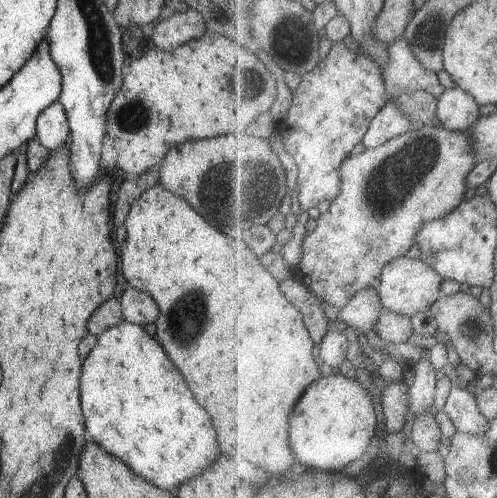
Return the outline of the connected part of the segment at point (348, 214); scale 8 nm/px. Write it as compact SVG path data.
M429 124L416 127L382 147L350 156L342 166L342 194L329 211L320 216L317 229L306 238L304 260L295 270L295 276L338 310L346 308L364 288L381 289L385 269L398 258L408 256L417 244L422 226L452 214L465 202L466 192L470 190L470 174L480 162L476 154L474 136L470 132L465 134L445 125Z

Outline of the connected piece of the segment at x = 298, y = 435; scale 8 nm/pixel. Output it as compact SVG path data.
M338 371L318 380L300 400L292 420L292 440L298 460L326 472L342 472L348 464L360 460L378 433L378 410L372 394L358 378L347 378Z

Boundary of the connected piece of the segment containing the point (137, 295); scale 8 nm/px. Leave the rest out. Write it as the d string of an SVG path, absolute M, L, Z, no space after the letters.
M128 287L120 302L124 321L136 324L140 327L155 324L160 310L150 294Z

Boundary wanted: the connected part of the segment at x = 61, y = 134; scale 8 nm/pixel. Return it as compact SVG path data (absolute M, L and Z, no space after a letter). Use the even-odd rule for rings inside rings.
M56 100L48 108L44 108L36 122L35 139L41 146L54 152L64 148L70 141L70 130L62 104Z

